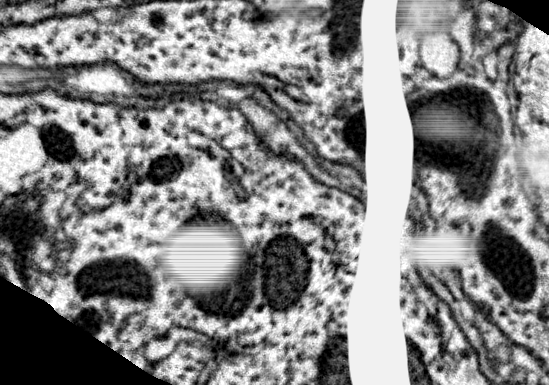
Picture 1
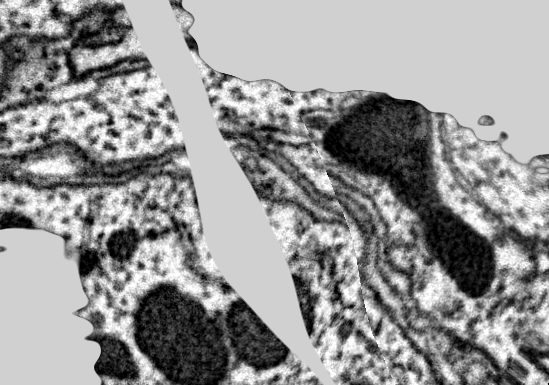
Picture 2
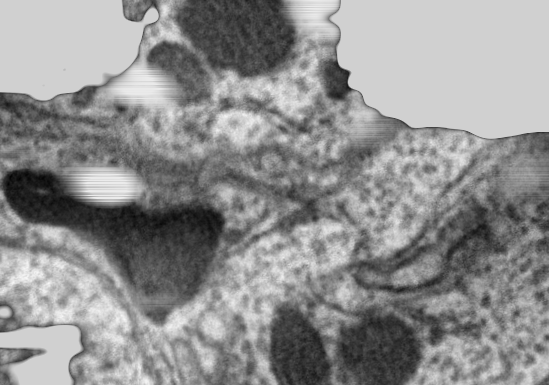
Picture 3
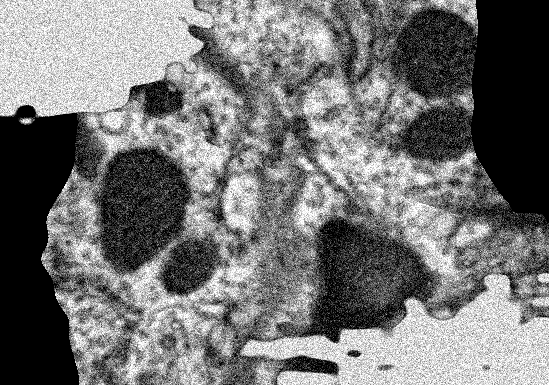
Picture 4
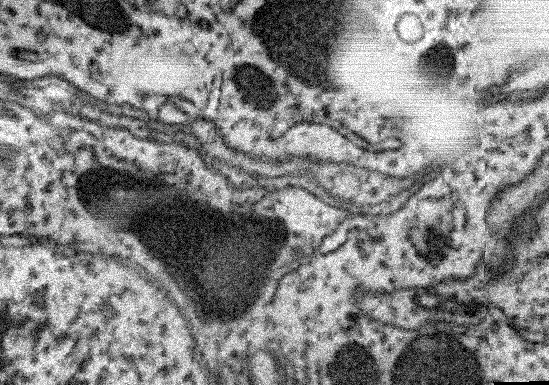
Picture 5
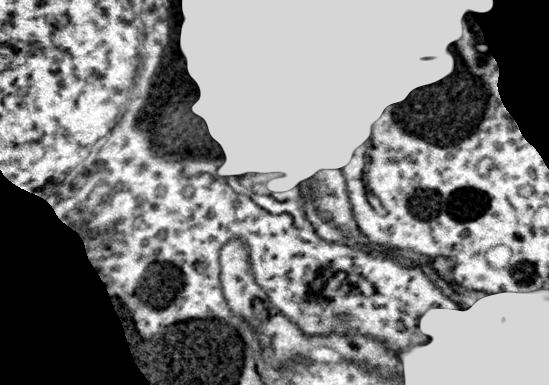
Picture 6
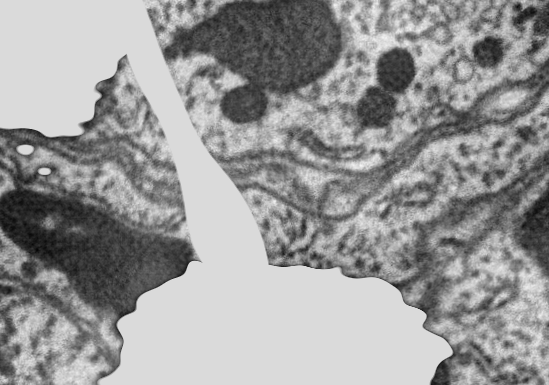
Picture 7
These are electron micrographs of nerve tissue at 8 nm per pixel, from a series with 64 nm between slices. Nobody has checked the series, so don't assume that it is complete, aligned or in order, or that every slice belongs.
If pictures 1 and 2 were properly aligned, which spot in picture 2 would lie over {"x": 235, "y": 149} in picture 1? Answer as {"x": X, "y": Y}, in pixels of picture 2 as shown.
{"x": 186, "y": 216}

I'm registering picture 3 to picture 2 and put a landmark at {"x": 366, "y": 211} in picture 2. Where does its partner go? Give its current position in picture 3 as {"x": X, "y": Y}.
{"x": 153, "y": 179}

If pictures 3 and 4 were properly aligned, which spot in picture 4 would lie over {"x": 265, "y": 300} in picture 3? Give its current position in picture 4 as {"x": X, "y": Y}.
{"x": 386, "y": 166}

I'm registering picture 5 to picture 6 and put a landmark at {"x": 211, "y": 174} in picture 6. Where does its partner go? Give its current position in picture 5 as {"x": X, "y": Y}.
{"x": 280, "y": 273}

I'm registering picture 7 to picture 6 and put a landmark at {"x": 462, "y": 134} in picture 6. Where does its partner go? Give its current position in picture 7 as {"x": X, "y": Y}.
{"x": 335, "y": 43}

